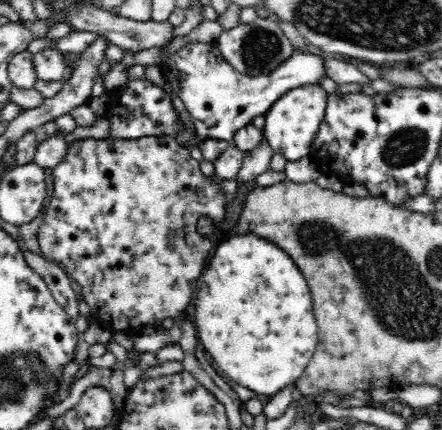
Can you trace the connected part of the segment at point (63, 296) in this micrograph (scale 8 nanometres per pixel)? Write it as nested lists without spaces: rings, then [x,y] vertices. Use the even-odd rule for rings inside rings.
[[[23,250],[22,254],[25,263],[45,282],[55,302],[58,302],[65,312],[75,319],[79,314],[79,306],[67,273],[49,259],[41,258],[39,254],[35,254],[31,250]]]

